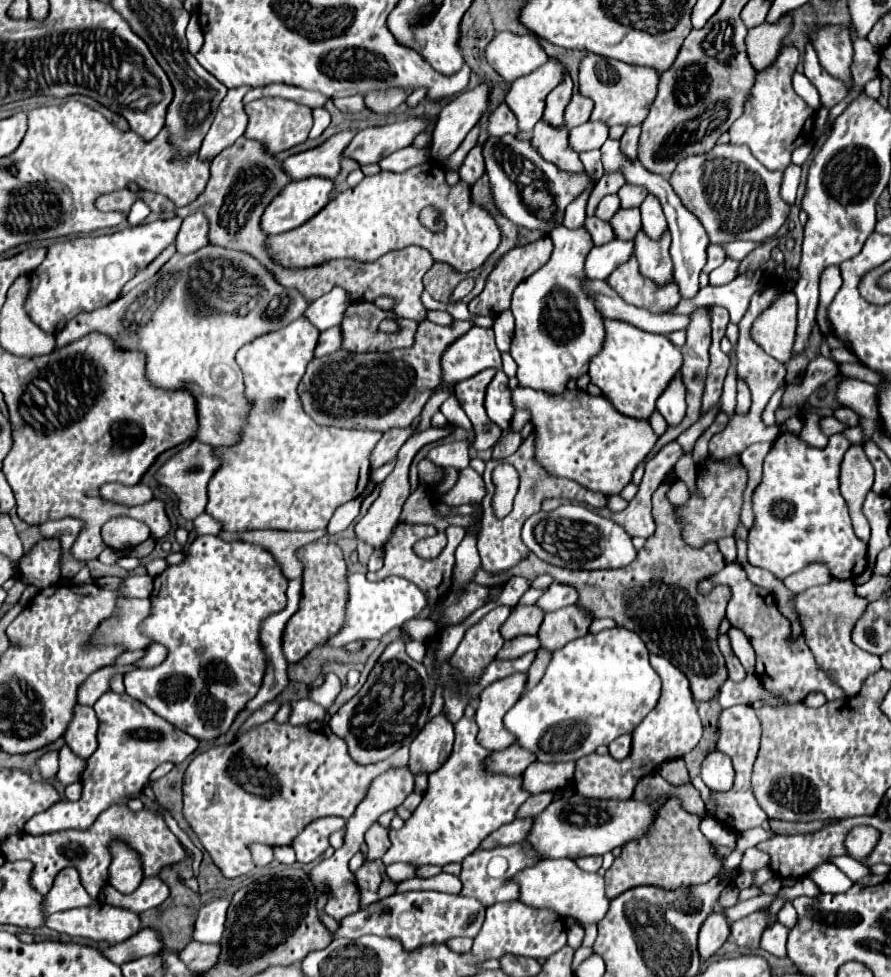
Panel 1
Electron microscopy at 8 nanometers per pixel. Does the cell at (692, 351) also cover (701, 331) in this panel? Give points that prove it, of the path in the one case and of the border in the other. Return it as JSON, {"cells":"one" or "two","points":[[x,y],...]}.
{"cells":"one","points":[[691,342]]}

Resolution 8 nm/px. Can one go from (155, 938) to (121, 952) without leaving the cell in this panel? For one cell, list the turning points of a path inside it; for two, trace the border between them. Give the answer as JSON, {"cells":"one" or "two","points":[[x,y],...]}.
{"cells":"one","points":[[138,947]]}

